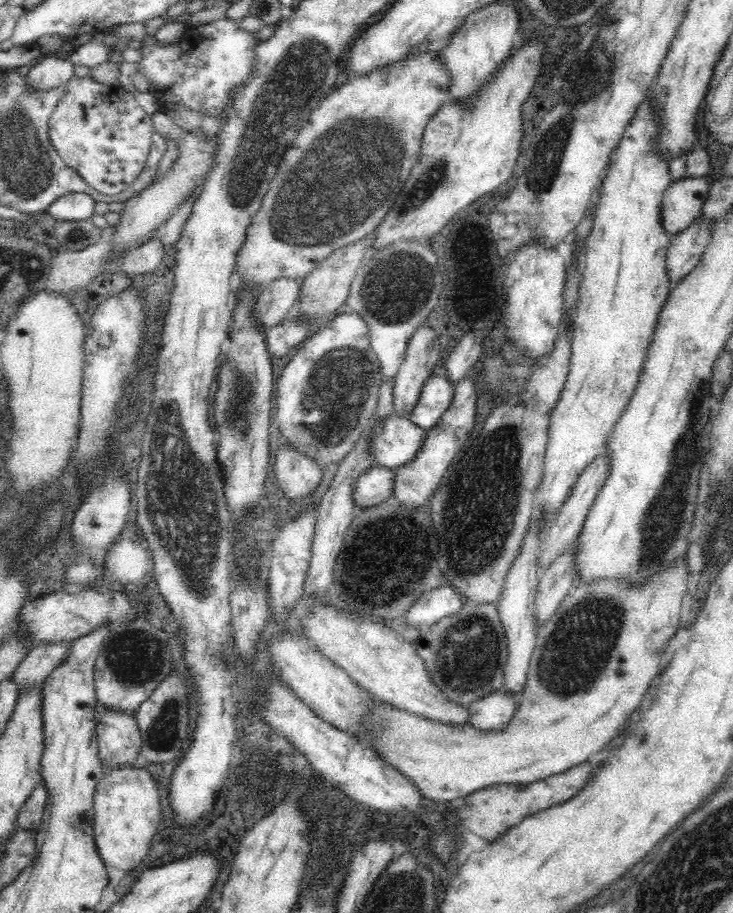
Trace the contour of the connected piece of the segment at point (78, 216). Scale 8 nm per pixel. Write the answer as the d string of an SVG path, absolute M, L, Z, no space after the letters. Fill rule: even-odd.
M68 192L58 196L47 208L48 216L58 220L88 220L94 214L96 201L83 192Z

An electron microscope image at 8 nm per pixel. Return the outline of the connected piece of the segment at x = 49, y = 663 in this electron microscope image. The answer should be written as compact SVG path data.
M69 642L46 643L32 647L11 674L18 690L29 689L44 682L48 674L62 662L62 658L66 658Z

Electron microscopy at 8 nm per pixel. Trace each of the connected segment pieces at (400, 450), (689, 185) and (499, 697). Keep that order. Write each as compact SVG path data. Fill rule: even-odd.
M394 410L386 418L370 418L362 434L366 435L370 459L374 459L374 463L379 466L392 469L414 458L426 429Z
M684 177L672 181L663 194L661 206L662 226L673 236L682 232L700 217L710 188L710 180Z
M496 690L467 705L469 724L478 730L505 730L518 706L518 696Z

